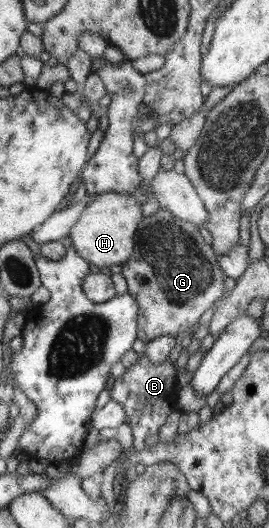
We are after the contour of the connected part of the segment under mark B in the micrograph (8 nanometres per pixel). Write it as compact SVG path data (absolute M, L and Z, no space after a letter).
M139 352L137 363L126 367L123 375L109 385L110 397L124 407L124 423L127 423L133 432L134 453L159 442L159 428L176 409L176 372L177 365L170 358L154 364L145 352Z

